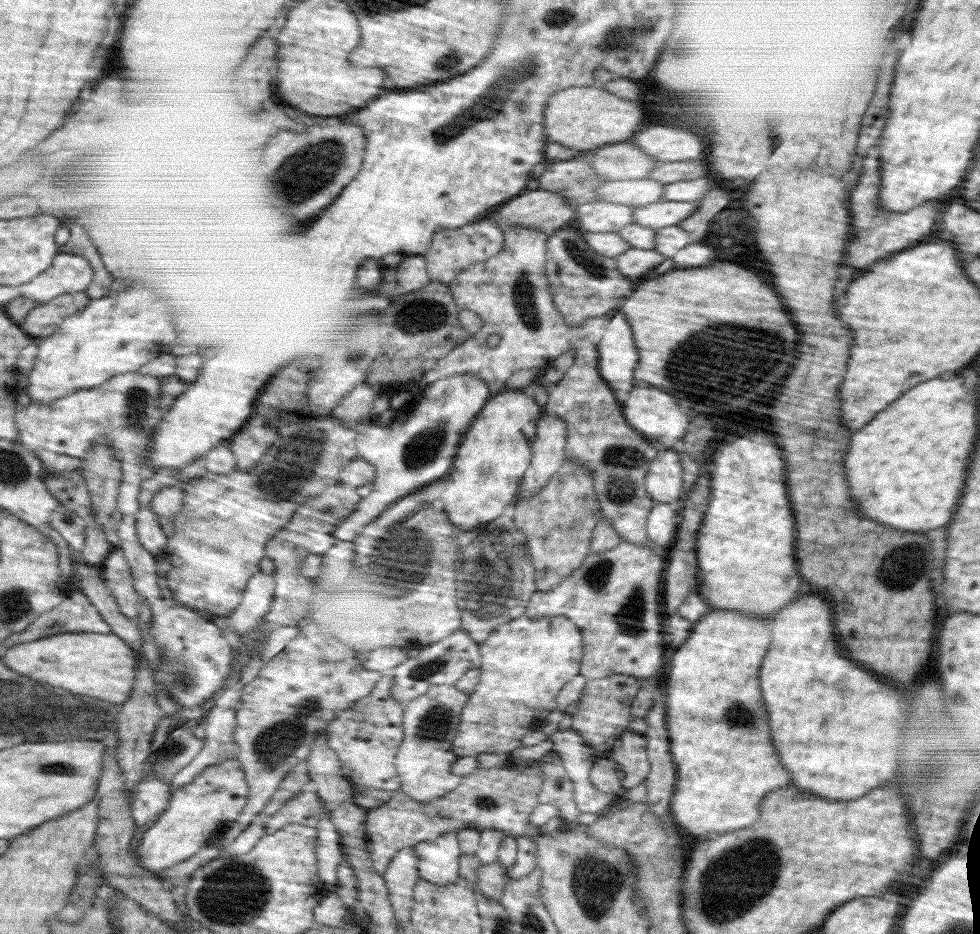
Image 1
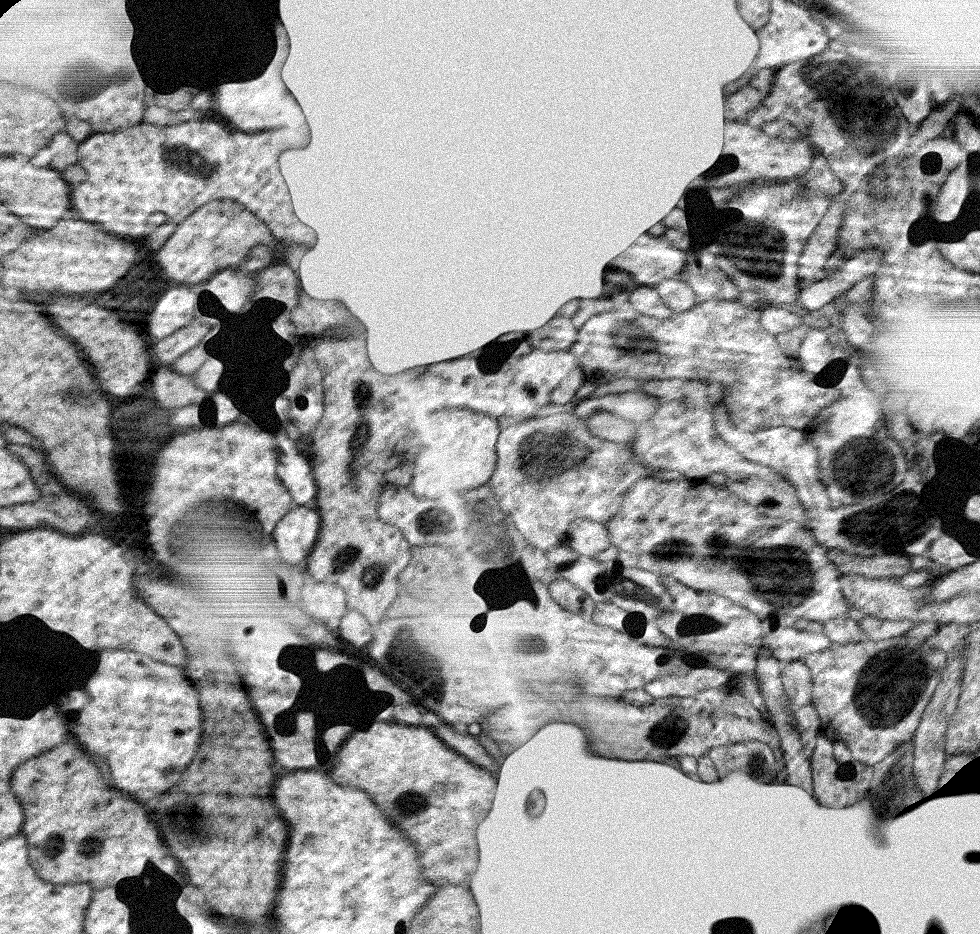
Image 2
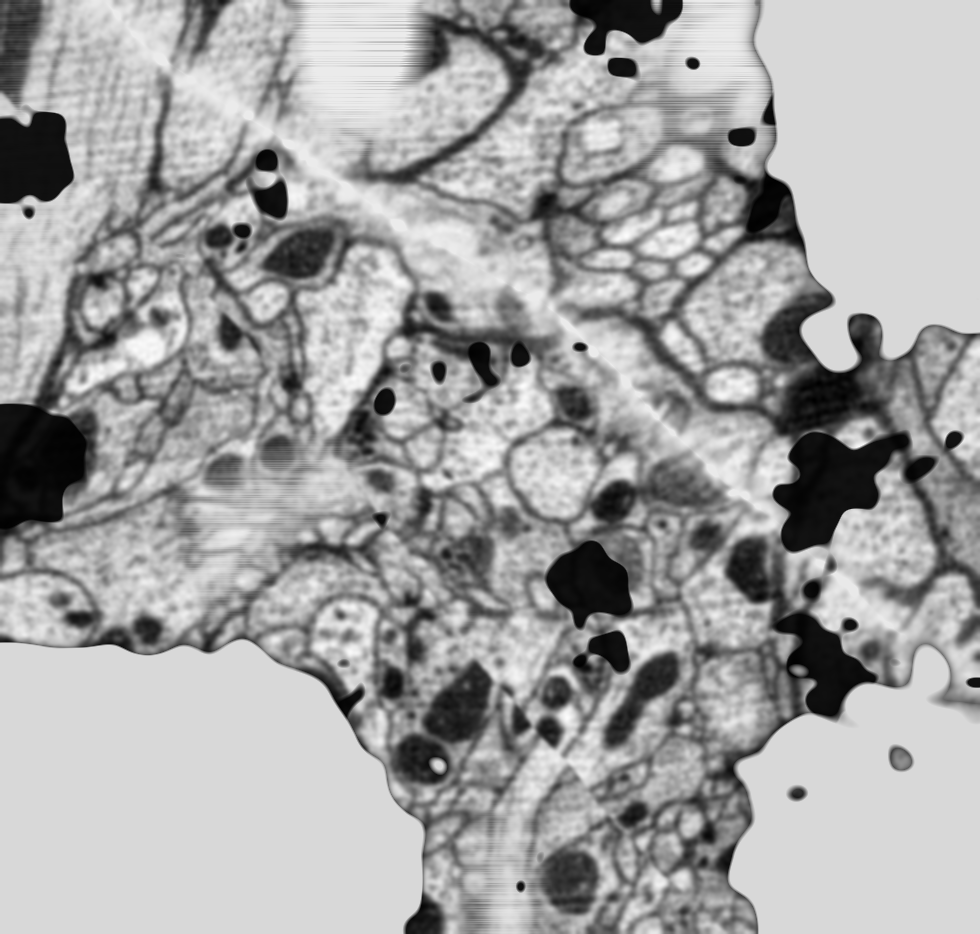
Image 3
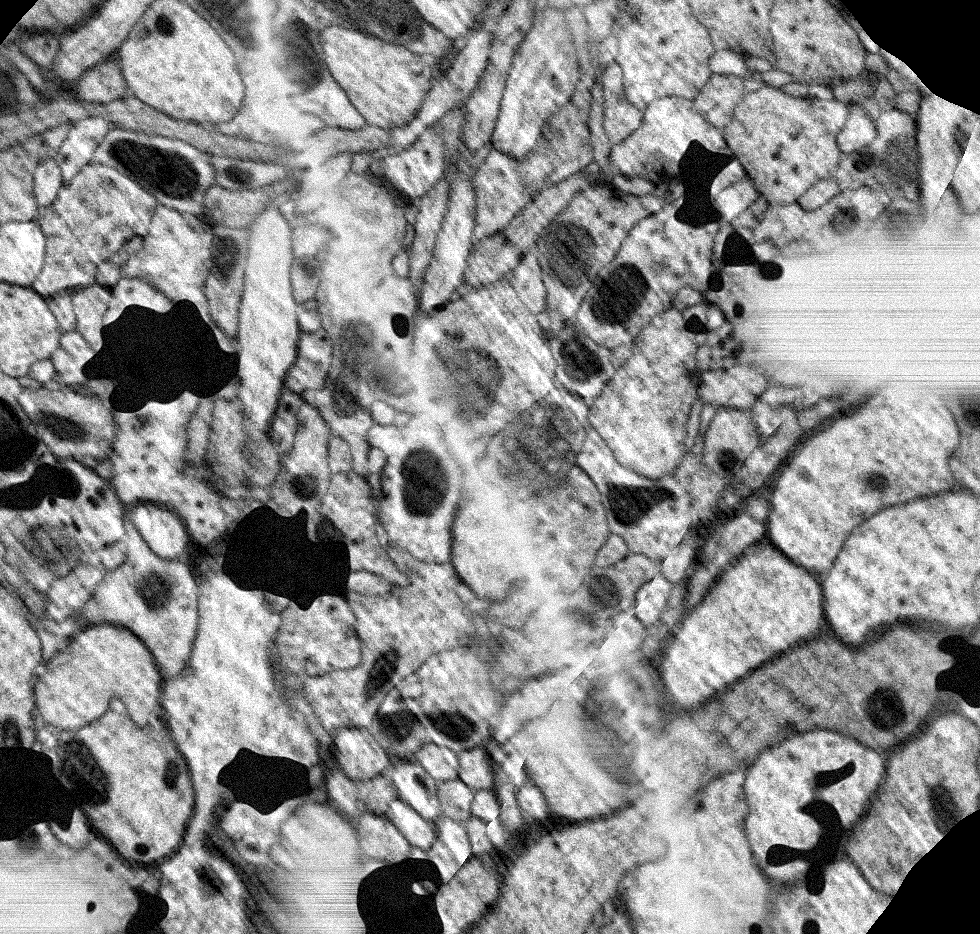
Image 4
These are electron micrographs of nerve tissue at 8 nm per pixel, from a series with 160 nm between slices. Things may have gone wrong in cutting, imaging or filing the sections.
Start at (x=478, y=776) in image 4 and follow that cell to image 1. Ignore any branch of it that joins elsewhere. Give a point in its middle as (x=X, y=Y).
(x=634, y=262)

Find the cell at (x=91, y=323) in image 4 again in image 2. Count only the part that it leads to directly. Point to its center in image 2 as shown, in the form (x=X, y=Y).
(x=737, y=107)

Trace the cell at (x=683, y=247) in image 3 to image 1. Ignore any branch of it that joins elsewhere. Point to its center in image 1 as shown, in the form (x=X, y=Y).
(x=666, y=213)

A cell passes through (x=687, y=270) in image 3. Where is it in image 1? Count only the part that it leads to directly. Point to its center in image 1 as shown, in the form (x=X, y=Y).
(x=673, y=243)

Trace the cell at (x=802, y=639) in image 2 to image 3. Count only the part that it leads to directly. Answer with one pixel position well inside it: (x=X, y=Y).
(x=475, y=802)

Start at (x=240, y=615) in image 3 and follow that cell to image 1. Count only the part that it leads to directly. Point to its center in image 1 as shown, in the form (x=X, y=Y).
(x=75, y=615)

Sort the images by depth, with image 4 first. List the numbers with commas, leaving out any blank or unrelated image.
4, 1, 2, 3

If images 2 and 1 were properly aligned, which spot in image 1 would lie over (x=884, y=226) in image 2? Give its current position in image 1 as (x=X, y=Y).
(x=14, y=493)

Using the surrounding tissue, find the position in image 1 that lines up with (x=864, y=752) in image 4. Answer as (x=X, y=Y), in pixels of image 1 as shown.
(x=929, y=515)

